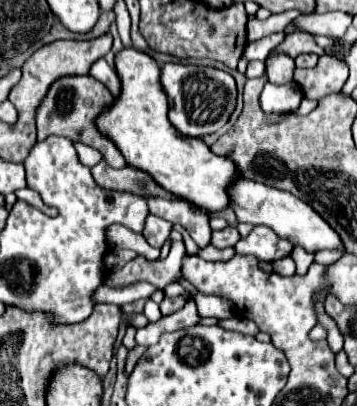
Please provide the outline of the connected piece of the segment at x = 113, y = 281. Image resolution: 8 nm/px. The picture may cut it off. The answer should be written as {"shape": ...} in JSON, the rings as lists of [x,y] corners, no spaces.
{"shape":[[[174,241],[172,249],[166,259],[146,259],[144,255],[136,255],[132,261],[128,261],[120,271],[110,273],[103,279],[103,284],[108,287],[128,287],[138,281],[152,283],[154,287],[164,287],[170,281],[176,281],[180,277],[180,261],[184,255],[184,243]]]}

